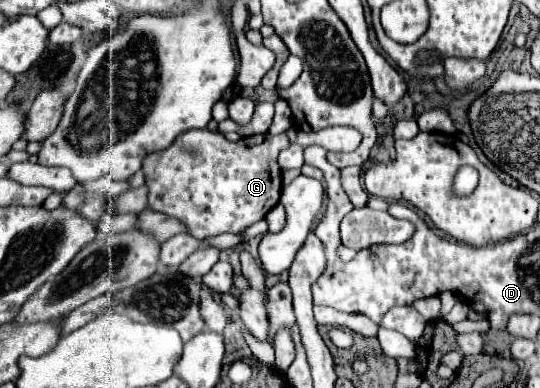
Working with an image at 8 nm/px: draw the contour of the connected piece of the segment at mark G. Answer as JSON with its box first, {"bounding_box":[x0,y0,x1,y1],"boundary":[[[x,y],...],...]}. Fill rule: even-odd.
{"bounding_box":[143,130,289,238],"boundary":[[[189,130],[187,134],[179,134],[179,138],[175,138],[173,146],[171,148],[165,148],[165,150],[159,150],[159,152],[151,152],[143,158],[143,174],[145,174],[145,186],[149,190],[149,202],[147,206],[155,212],[161,212],[161,214],[167,214],[171,218],[177,218],[181,224],[185,224],[187,228],[187,234],[193,236],[193,238],[211,238],[211,236],[217,236],[217,234],[223,234],[223,232],[233,232],[233,234],[239,234],[243,228],[251,226],[253,222],[261,220],[267,216],[267,212],[279,202],[279,196],[281,196],[281,170],[279,170],[279,164],[277,164],[277,154],[289,146],[289,138],[287,134],[277,134],[277,136],[271,136],[271,134],[257,134],[257,136],[247,136],[247,138],[241,138],[239,142],[229,142],[223,134],[213,134],[211,130]]]}

